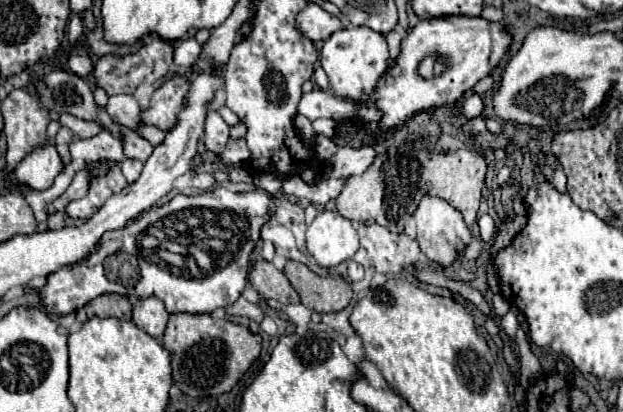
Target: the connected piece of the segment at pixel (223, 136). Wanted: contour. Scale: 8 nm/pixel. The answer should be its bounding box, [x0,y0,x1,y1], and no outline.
[205,111,229,153]

